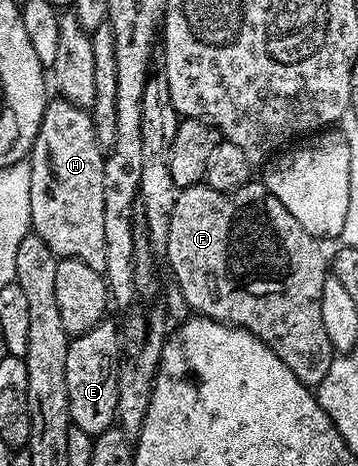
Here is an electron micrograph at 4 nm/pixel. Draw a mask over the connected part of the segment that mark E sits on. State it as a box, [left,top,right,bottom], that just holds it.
[66,318,122,438]

